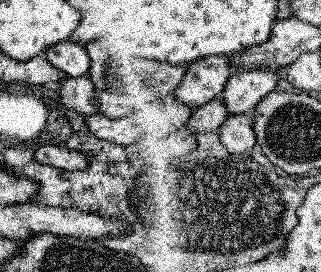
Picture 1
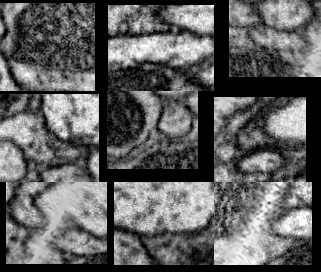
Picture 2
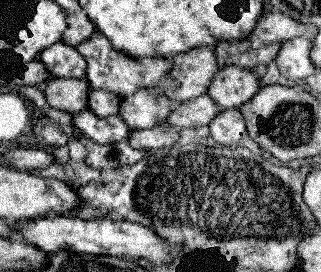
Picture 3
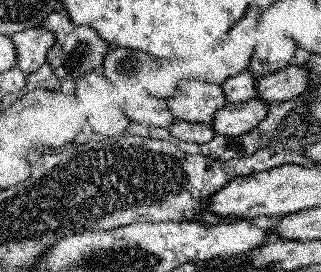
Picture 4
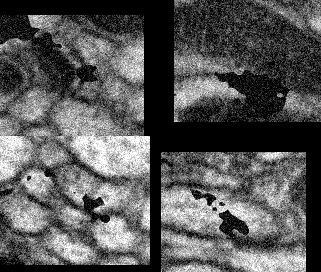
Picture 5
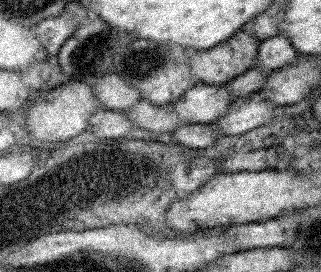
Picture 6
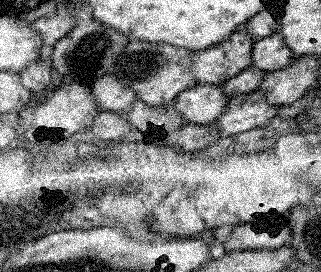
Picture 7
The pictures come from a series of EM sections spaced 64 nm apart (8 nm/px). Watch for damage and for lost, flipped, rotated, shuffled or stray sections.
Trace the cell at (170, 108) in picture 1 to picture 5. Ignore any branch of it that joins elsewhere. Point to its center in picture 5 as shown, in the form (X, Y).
(113, 233)

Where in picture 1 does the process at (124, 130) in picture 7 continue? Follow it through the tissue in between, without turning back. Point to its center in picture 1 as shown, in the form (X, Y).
(236, 136)

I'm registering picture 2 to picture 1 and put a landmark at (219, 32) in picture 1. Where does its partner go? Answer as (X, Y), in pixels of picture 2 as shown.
(90, 125)

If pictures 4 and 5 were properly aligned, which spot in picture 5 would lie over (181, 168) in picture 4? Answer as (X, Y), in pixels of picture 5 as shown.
(292, 187)

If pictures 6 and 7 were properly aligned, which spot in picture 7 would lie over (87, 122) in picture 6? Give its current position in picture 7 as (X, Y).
(80, 123)

